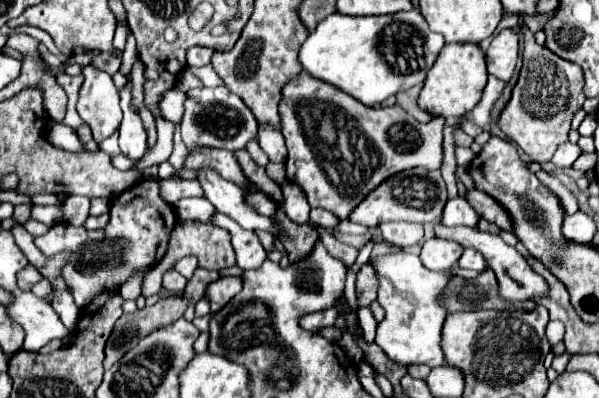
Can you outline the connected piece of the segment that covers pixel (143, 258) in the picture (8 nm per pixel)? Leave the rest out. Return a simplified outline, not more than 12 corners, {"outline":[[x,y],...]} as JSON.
{"outline":[[156,180],[112,200],[104,230],[56,224],[78,304],[162,260],[176,214]]}

